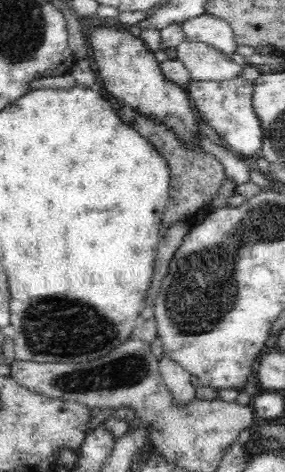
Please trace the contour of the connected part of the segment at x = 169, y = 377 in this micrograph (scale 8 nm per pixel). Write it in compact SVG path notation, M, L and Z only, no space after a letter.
M165 353L159 358L159 373L178 407L189 405L196 399L192 375Z

